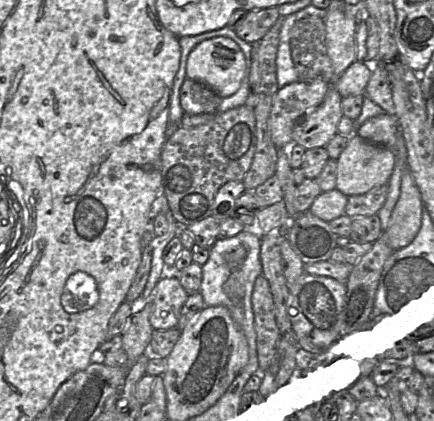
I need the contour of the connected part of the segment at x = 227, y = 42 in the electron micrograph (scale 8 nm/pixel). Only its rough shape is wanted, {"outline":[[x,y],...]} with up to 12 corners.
{"outline":[[228,37],[192,49],[186,78],[220,98],[237,92],[244,53]]}

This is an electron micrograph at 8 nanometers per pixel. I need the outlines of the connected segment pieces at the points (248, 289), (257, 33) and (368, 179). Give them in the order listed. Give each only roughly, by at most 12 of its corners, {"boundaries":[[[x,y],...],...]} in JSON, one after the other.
{"boundaries":[[[261,239],[217,241],[198,293],[225,306],[256,348],[252,293],[262,275]],[[277,7],[248,11],[234,30],[249,44],[280,18]],[[353,135],[337,160],[347,197],[388,183],[393,150]]]}

